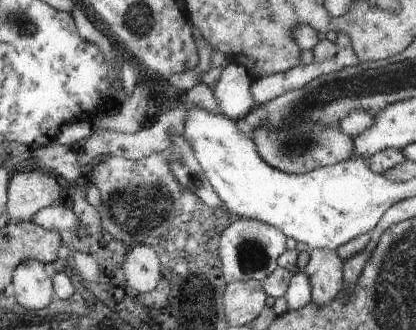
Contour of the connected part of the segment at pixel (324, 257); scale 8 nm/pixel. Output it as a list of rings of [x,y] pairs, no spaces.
[[[311,249],[309,255],[303,274],[312,288],[311,300],[321,306],[343,288],[343,261],[334,250]]]

